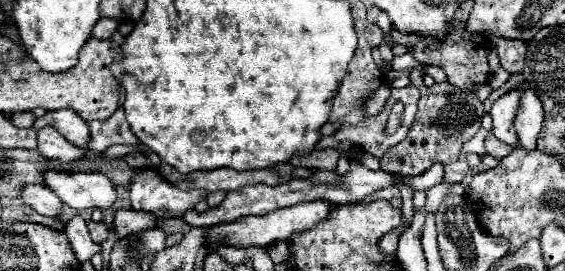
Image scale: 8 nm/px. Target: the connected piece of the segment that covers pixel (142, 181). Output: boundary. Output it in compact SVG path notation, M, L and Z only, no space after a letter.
M141 168L131 178L131 206L135 210L153 212L157 218L181 216L195 206L197 200L205 198L205 192L191 190L183 192L171 182L163 182L155 168Z

